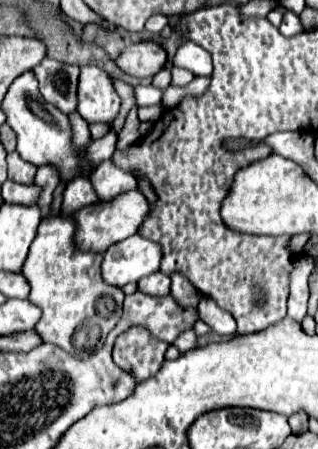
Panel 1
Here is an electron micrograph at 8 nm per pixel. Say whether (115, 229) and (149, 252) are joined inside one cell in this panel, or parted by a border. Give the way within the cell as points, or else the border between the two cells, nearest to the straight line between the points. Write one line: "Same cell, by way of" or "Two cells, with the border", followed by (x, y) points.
Two cells, with the border (104, 254), (105, 251), (111, 245), (113, 245), (113, 243), (118, 243), (123, 239), (127, 239), (127, 237), (132, 237), (133, 235), (138, 234)

